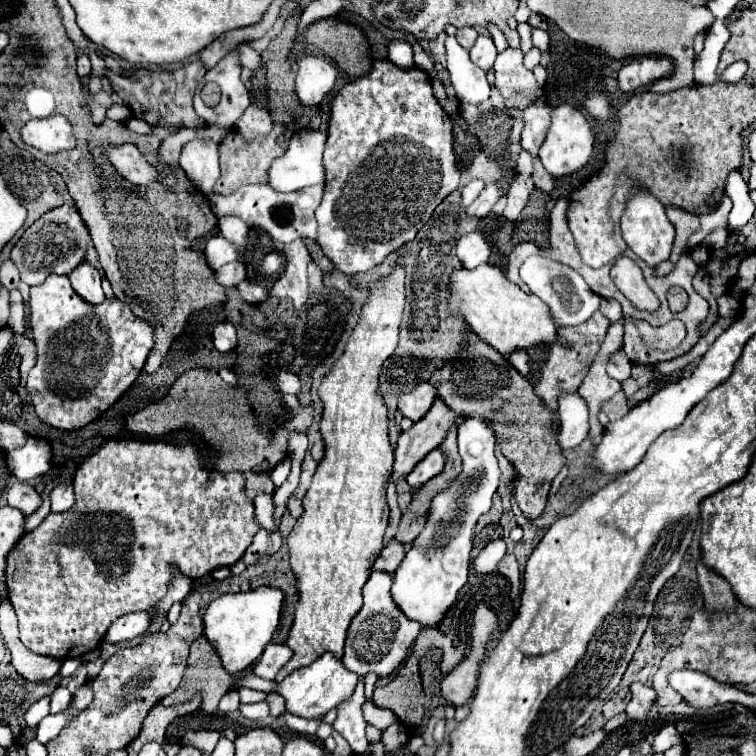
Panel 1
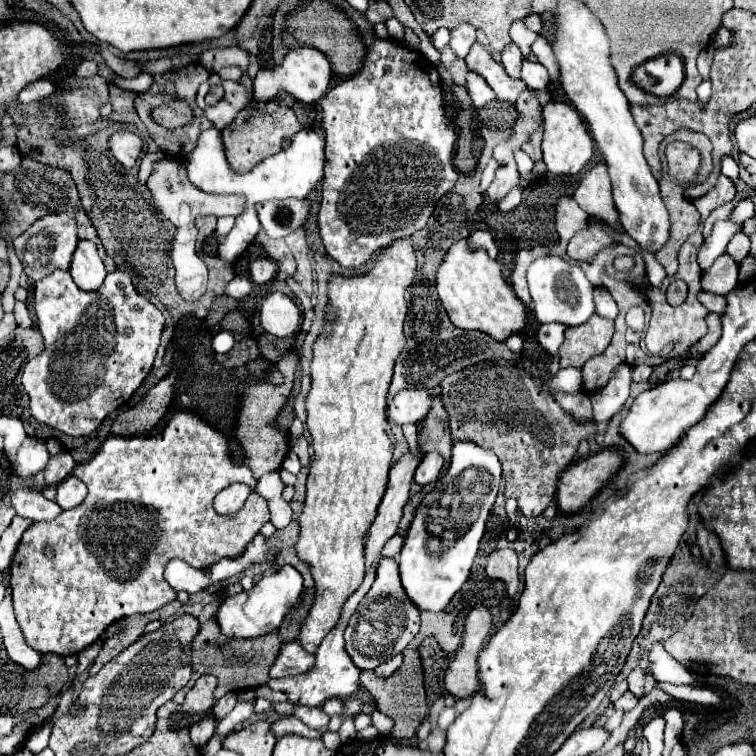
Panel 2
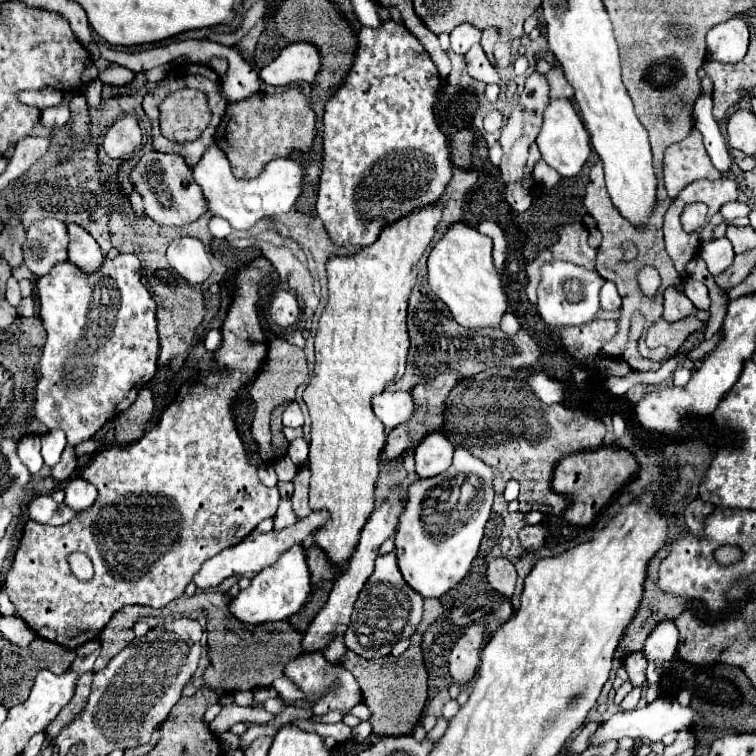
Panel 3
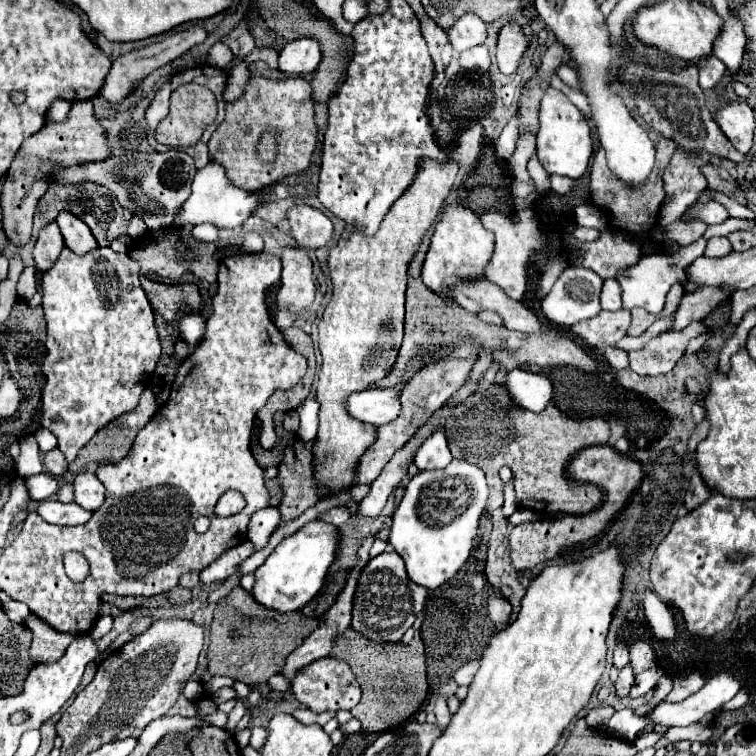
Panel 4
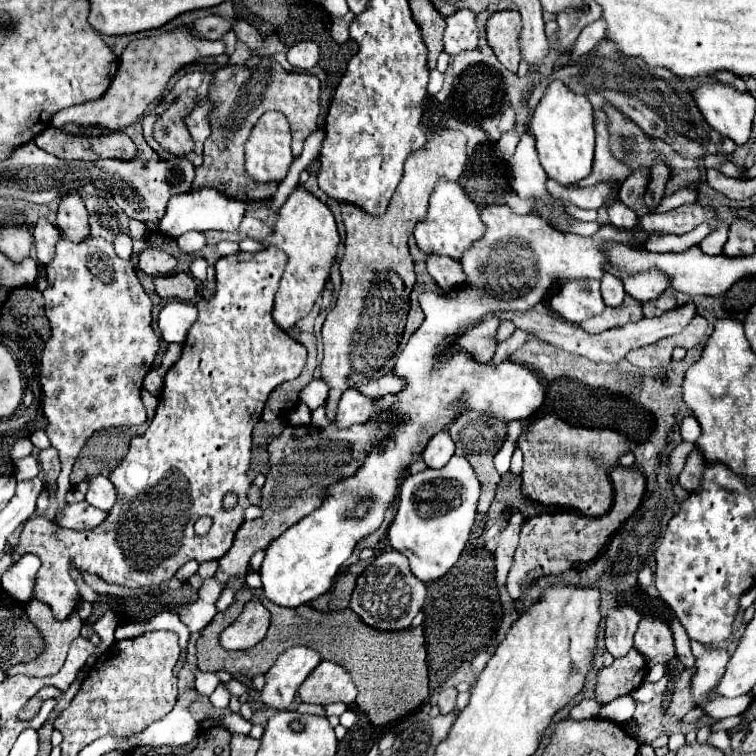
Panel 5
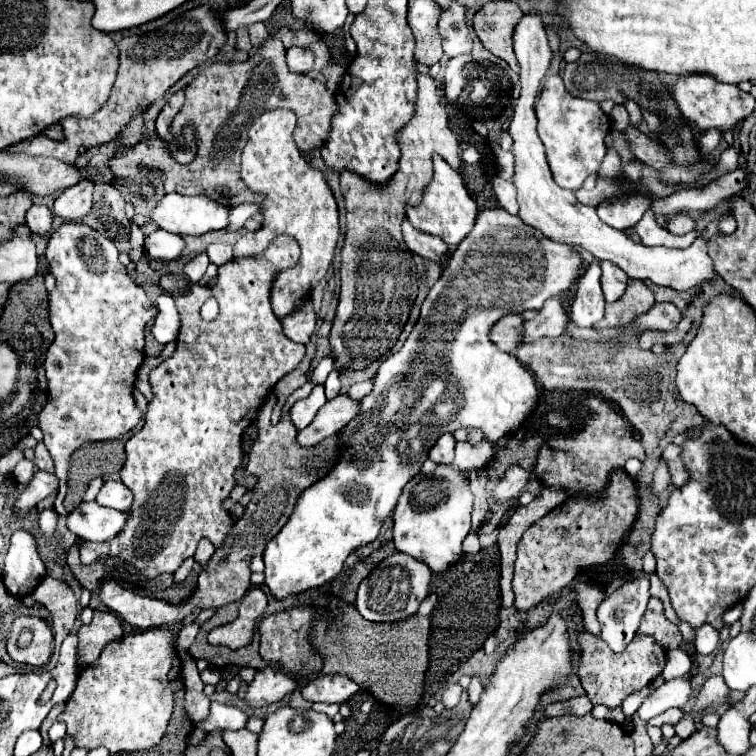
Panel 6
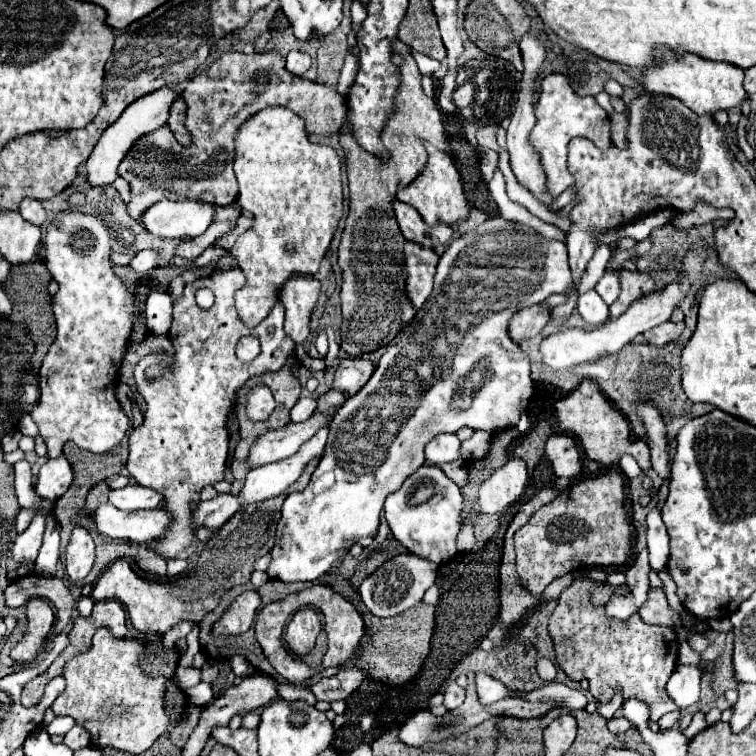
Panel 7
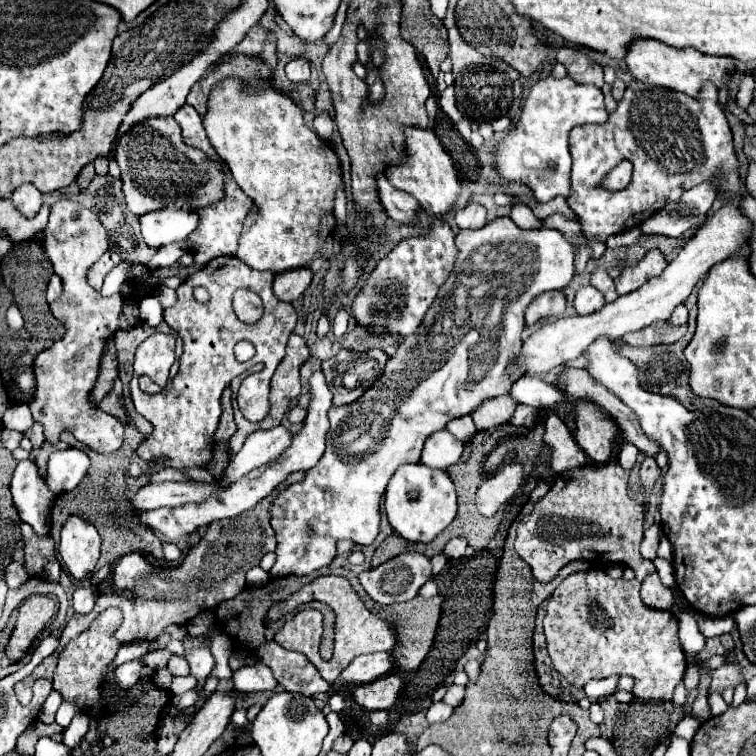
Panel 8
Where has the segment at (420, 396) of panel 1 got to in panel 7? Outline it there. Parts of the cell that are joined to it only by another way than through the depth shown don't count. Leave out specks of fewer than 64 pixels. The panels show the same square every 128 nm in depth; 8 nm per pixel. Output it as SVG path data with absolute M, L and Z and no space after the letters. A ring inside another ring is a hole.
M312 416L302 424L288 424L278 430L266 430L260 434L250 446L246 464L250 468L258 468L270 462L278 462L296 454L300 444L304 444L312 434L316 434L318 426L328 424L328 416Z

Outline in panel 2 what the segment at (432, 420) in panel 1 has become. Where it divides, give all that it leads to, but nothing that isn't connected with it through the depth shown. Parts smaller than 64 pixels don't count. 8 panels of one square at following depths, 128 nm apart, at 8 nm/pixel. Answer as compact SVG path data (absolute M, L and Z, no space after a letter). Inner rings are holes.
M406 452L398 464L390 468L390 480L386 494L378 506L378 514L372 522L372 526L366 532L366 546L364 546L364 558L366 568L370 568L376 558L380 558L380 552L388 538L392 538L398 532L398 524L402 520L402 510L410 498L410 482L414 476L414 470L422 458L422 452Z

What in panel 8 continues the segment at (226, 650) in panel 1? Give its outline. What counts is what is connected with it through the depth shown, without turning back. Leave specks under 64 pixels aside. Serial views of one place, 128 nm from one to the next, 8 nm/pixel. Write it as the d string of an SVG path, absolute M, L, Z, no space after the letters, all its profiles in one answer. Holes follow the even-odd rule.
M500 216L478 230L460 230L456 246L460 248L456 266L448 282L440 288L420 330L402 340L398 354L390 358L382 378L366 390L364 398L352 402L352 406L332 406L328 446L316 470L308 470L304 482L284 488L272 500L270 522L278 546L270 576L304 576L328 566L340 540L352 540L360 546L372 544L378 536L380 496L398 466L420 462L426 438L436 430L444 430L450 420L470 414L488 398L510 392L514 378L508 378L504 372L516 350L520 350L528 304L542 292L566 288L574 276L572 262L576 246L560 230L522 230L510 216Z

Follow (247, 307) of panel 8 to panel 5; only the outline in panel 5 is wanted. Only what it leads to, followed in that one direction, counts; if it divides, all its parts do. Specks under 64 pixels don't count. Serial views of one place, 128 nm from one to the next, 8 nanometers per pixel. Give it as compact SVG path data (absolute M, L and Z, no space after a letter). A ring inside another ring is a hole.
M266 112L252 128L250 138L244 144L246 150L246 172L256 182L282 182L288 176L288 170L294 162L290 150L290 126L282 112ZM292 190L292 194L278 210L274 232L262 240L264 248L268 248L270 244L282 248L290 258L274 300L274 322L282 330L288 330L312 310L318 294L324 290L326 278L330 276L330 268L336 260L340 236L332 210L308 190Z

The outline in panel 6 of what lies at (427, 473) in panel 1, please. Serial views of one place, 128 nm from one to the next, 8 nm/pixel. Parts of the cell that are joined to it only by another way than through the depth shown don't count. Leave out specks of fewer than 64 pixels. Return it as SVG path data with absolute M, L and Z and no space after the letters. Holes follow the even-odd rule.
M442 434L442 438L438 438L430 450L430 460L438 464L450 464L454 460L454 444L456 440L452 434Z

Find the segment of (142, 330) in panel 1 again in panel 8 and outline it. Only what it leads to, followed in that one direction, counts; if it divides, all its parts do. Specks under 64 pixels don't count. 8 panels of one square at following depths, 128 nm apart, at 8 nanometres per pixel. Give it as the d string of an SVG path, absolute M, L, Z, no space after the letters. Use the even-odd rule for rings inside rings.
M62 198L52 206L50 220L44 230L44 248L54 272L64 282L64 294L52 302L50 308L52 314L66 326L66 334L62 340L54 342L48 350L36 356L36 388L32 400L28 402L32 418L44 426L44 436L48 442L56 442L62 430L72 430L80 442L102 454L120 448L122 424L114 416L90 406L88 394L98 376L104 342L118 330L118 316L124 300L120 294L102 298L100 292L86 282L86 272L108 250L108 246L108 234L92 210L68 198Z

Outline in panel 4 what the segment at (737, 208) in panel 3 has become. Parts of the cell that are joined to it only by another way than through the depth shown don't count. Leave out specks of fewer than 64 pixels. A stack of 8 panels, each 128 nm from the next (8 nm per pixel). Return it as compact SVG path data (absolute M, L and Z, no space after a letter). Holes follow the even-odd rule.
M706 202L706 204L692 204L682 218L692 218L692 220L700 220L706 224L722 224L728 218L726 208L720 202Z

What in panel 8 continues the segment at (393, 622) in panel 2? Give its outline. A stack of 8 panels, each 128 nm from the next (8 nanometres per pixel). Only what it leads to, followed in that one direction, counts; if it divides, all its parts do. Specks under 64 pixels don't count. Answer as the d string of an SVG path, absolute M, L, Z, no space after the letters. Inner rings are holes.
M406 552L360 572L360 584L380 604L408 602L430 580L430 560L424 554Z

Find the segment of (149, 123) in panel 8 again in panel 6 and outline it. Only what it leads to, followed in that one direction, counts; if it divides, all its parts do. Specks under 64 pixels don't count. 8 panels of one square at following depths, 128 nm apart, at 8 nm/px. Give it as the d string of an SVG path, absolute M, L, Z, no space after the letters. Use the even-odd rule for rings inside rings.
M276 38L266 40L256 50L256 54L250 56L246 62L214 62L214 64L206 66L186 86L186 92L196 92L196 100L186 100L186 104L184 104L184 108L192 108L192 126L194 126L194 134L196 134L196 158L190 164L176 162L170 152L170 146L154 132L148 140L142 140L136 148L132 148L126 156L110 160L110 170L116 178L136 178L136 176L144 176L148 172L160 172L166 178L166 182L164 182L166 194L178 192L178 194L186 194L186 196L206 196L224 206L234 206L234 200L236 200L236 204L256 202L260 198L256 198L240 180L240 152L246 142L250 118L258 118L262 112L272 110L272 108L294 110L298 116L298 126L296 126L296 134L294 134L294 136L298 136L296 144L300 146L302 152L306 152L306 150L322 148L326 144L330 128L332 128L332 118L338 114L336 98L326 88L324 82L318 82L318 80L310 78L308 74L296 74L296 72L288 70L286 48Z

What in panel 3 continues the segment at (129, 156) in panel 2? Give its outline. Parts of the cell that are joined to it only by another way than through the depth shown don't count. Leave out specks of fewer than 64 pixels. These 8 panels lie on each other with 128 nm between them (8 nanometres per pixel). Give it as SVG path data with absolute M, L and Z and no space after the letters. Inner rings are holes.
M124 116L112 124L104 138L104 150L113 159L126 159L142 144L142 130L134 116Z

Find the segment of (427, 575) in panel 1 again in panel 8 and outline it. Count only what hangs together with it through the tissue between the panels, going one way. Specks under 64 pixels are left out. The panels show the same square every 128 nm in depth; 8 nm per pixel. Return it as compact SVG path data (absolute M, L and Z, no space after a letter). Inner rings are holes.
M404 464L388 482L384 506L396 534L412 542L430 542L456 516L456 490L444 470L434 470L424 464Z

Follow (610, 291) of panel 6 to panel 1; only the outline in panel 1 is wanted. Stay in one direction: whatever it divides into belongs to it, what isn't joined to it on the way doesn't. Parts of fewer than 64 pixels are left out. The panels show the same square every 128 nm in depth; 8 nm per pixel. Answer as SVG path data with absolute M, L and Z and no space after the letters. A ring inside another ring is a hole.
M602 298L602 302L600 302L600 312L602 312L610 322L620 320L620 316L622 316L620 304L618 304L616 300L612 300L612 298Z

